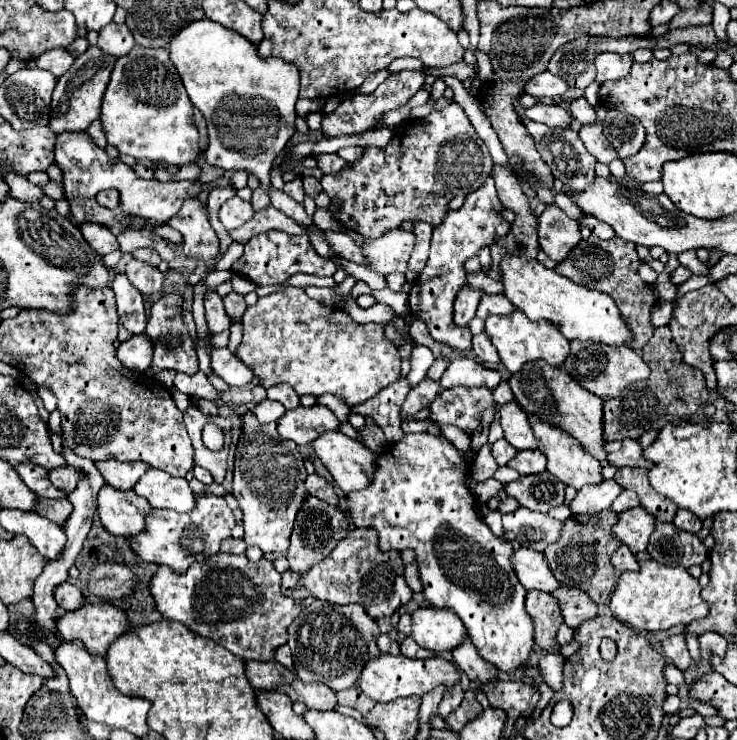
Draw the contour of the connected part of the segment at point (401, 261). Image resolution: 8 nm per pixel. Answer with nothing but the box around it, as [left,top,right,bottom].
[345,227,415,275]

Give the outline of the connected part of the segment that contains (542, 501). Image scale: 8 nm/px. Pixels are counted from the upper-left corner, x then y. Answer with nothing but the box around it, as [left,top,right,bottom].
[505,471,565,513]

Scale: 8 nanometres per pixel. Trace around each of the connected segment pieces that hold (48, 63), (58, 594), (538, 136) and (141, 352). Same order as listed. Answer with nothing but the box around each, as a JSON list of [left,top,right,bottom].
[[35,49,75,77],[55,583,85,611],[523,117,597,191],[117,333,151,371]]

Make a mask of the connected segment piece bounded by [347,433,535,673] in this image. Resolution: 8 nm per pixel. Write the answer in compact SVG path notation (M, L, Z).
M423 433L423 435L405 435L401 443L397 443L395 447L389 447L389 451L385 451L381 455L381 461L377 461L377 473L373 477L373 483L363 489L363 491L355 491L355 493L349 493L347 495L347 503L349 503L349 513L351 513L351 519L355 523L355 527L375 527L377 533L379 533L379 547L389 551L389 549L415 549L417 553L417 563L419 563L419 573L421 573L421 581L423 581L423 595L425 595L425 601L431 603L435 609L451 609L455 611L461 621L467 625L469 629L469 637L471 637L471 643L479 649L479 655L493 663L499 671L503 673L513 673L517 669L521 669L523 665L527 665L531 653L533 653L533 645L535 645L535 625L533 625L533 619L531 615L525 611L525 595L527 595L527 589L519 583L517 575L515 575L515 569L511 565L511 557L515 553L513 545L509 541L503 541L499 537L493 535L493 531L485 525L485 521L475 513L475 497L471 495L471 491L467 489L465 485L465 475L469 473L469 463L467 459L463 457L463 453L459 453L445 437L435 437L431 433Z

